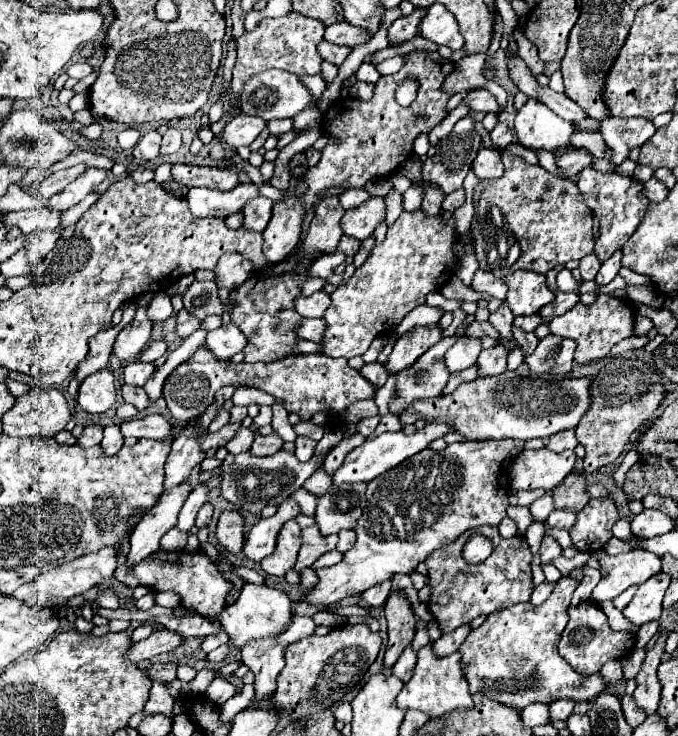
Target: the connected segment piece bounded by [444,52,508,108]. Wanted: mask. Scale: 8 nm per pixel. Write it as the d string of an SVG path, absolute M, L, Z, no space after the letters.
M488 52L484 54L472 54L472 56L466 56L462 60L456 62L456 68L454 72L446 78L444 82L444 88L446 92L464 92L464 90L472 90L472 88L478 88L478 86L484 86L486 90L490 90L502 104L502 108L507 105L507 92L498 86L496 82L484 78L484 66L486 66L486 58L488 58Z

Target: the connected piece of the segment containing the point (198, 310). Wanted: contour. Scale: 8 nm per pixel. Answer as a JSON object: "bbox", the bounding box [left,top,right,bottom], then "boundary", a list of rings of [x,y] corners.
{"bbox":[182,282,222,320],"boundary":[[[192,282],[188,290],[182,294],[184,308],[204,320],[210,314],[222,314],[222,302],[218,298],[218,286],[216,282]]]}

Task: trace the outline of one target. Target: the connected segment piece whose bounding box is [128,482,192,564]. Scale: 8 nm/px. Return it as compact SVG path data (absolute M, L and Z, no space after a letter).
M182 482L180 486L174 486L172 490L162 494L160 502L156 502L156 506L134 528L130 538L128 562L136 564L146 556L150 556L156 548L160 548L160 538L170 528L176 526L178 512L184 506L190 492L192 492L192 486L188 482Z

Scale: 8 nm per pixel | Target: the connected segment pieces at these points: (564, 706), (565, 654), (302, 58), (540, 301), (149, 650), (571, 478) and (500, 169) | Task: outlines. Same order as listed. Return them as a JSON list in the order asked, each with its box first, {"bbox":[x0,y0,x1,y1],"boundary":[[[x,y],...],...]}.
[{"bbox":[550,698,576,720],"boundary":[[[562,698],[550,704],[550,720],[564,720],[572,714],[576,702],[572,702],[572,698]]]},{"bbox":[558,602,634,674],"boundary":[[[582,602],[570,608],[568,614],[570,614],[570,622],[562,632],[558,648],[560,648],[560,656],[568,660],[568,664],[576,668],[580,674],[596,674],[608,660],[624,658],[634,650],[634,638],[628,632],[614,632],[606,622],[604,612],[592,602]]]},{"bbox":[232,12,324,96],"boundary":[[[290,12],[280,18],[260,20],[260,24],[252,32],[244,32],[240,38],[236,38],[236,66],[232,78],[234,96],[240,96],[244,82],[262,70],[281,68],[296,76],[320,74],[322,58],[318,58],[316,46],[322,38],[324,38],[322,22],[306,18],[296,12]]]},{"bbox":[504,270,554,316],"boundary":[[[516,270],[504,278],[508,284],[506,302],[510,304],[514,316],[530,316],[536,314],[542,306],[554,300],[554,292],[546,286],[546,276],[530,272],[530,270]]]},{"bbox":[126,630,184,662],"boundary":[[[158,630],[154,632],[150,638],[142,640],[142,642],[134,642],[130,646],[130,650],[126,652],[126,658],[130,662],[138,662],[138,660],[150,660],[152,656],[164,654],[164,652],[172,652],[178,646],[182,646],[184,636],[180,632],[172,632],[172,630]]]},{"bbox":[552,472,590,512],"boundary":[[[582,472],[568,474],[568,478],[564,478],[564,482],[560,486],[556,486],[552,492],[556,508],[580,512],[590,500],[586,488],[588,488],[588,482],[586,482],[586,476]]]},{"bbox":[472,148,504,180],"boundary":[[[482,148],[478,152],[478,156],[472,162],[472,172],[480,178],[480,180],[494,180],[494,178],[502,178],[504,174],[504,166],[500,160],[500,152],[492,150],[492,148]]]}]

